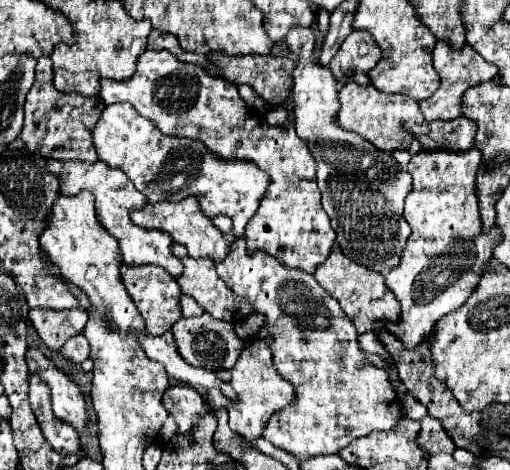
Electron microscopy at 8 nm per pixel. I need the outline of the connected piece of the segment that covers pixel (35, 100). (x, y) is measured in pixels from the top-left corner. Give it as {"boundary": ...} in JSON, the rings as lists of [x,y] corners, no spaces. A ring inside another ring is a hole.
{"boundary":[[[48,56],[38,58],[36,64],[36,82],[28,92],[24,108],[24,128],[20,140],[30,152],[36,152],[44,158],[54,160],[82,160],[96,162],[98,154],[92,150],[92,130],[104,110],[100,98],[84,98],[78,94],[60,94],[52,86],[52,60]]]}

